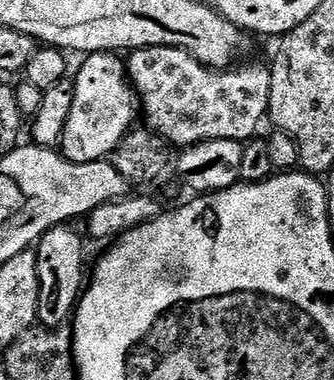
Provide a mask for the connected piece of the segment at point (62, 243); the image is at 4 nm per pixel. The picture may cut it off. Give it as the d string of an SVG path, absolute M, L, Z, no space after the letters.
M62 223L59 225L53 226L52 229L49 229L45 234L42 235L37 242L35 242L35 252L37 254L37 271L39 273L39 303L37 304L37 321L40 322L42 326L45 327L61 327L74 316L75 310L79 304L79 298L83 293L83 281L81 285L81 237L72 229L73 225L69 223Z

